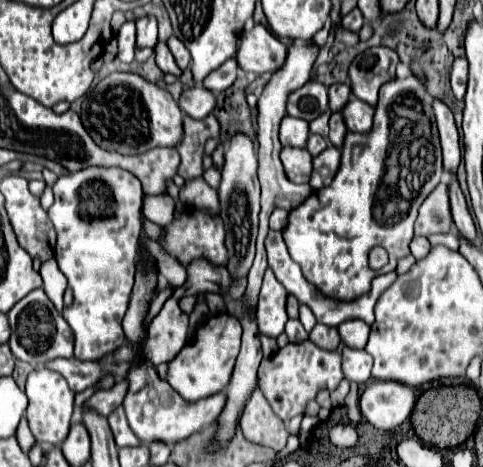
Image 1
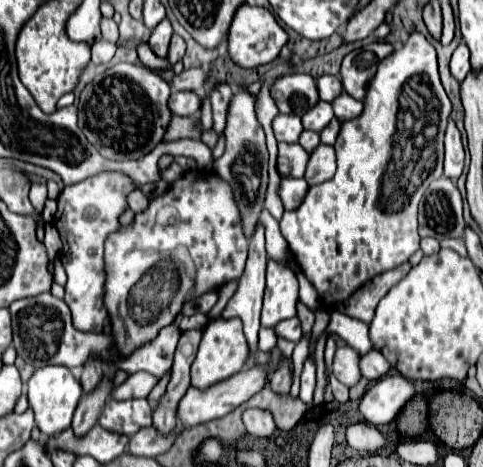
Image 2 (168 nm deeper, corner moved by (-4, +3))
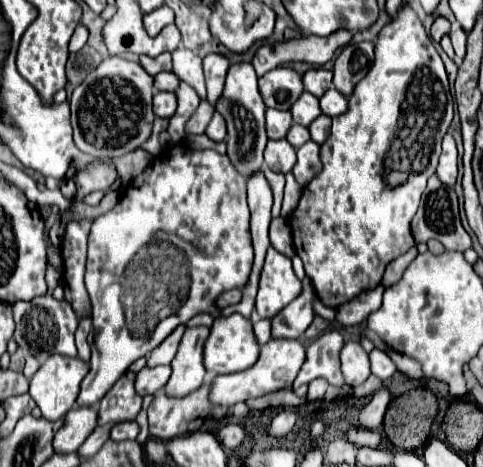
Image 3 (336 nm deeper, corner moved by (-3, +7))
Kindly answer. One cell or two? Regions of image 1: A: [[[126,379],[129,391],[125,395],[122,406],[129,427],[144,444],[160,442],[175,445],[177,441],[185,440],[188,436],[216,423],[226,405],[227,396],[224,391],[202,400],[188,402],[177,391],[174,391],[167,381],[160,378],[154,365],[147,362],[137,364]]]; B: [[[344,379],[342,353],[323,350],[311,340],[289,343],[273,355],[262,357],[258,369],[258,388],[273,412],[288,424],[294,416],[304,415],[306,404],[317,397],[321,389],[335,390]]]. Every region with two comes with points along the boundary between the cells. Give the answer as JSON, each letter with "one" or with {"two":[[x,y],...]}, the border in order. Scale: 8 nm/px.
{"A":"one","B":"one"}

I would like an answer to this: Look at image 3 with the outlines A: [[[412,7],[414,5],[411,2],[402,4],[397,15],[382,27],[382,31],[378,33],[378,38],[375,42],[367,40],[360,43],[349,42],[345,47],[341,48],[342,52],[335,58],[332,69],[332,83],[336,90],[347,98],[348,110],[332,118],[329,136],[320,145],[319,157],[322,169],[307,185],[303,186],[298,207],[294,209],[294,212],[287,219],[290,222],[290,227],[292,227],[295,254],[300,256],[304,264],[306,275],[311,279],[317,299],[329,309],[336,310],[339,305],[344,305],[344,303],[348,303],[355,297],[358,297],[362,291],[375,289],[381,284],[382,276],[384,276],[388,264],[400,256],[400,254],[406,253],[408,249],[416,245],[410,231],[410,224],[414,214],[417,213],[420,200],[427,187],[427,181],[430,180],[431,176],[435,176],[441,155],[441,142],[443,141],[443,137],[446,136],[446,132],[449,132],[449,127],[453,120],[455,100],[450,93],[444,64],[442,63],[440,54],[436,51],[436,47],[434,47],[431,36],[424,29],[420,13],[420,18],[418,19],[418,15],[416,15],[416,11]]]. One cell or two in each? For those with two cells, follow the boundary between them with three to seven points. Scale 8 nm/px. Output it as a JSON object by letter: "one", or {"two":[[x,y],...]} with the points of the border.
{"A":{"two":[[374,42],[371,65],[347,98]]}}

